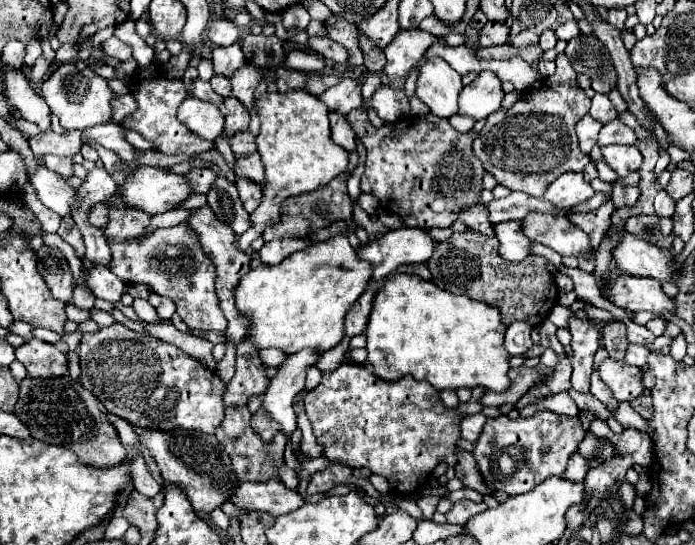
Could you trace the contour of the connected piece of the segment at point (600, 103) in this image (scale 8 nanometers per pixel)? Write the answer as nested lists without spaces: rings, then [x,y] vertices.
[[[596,93],[596,95],[592,97],[590,117],[594,117],[596,121],[602,121],[604,125],[606,125],[606,123],[610,123],[610,121],[614,121],[614,119],[618,117],[618,113],[616,113],[614,105],[610,103],[608,95],[598,95],[598,93]]]

